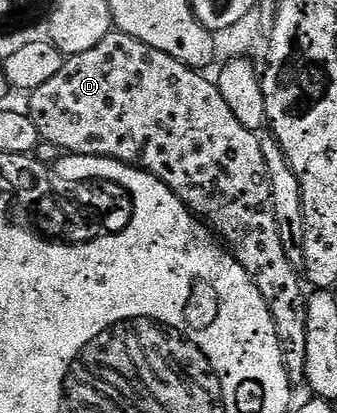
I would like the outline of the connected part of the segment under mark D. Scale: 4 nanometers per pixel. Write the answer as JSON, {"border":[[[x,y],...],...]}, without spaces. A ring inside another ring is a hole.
{"border":[[[112,32],[105,36],[105,40],[101,40],[101,44],[97,44],[97,48],[89,48],[89,52],[70,55],[64,61],[61,72],[53,75],[46,84],[41,84],[41,88],[30,91],[30,102],[27,105],[26,113],[30,115],[33,124],[36,125],[42,141],[57,144],[67,154],[101,156],[102,158],[112,158],[118,162],[124,162],[130,166],[140,166],[153,176],[157,176],[157,180],[164,182],[191,209],[192,214],[202,219],[222,239],[226,249],[235,255],[235,259],[245,268],[245,272],[249,272],[253,284],[257,284],[257,288],[273,316],[273,324],[277,328],[277,340],[281,344],[281,356],[285,360],[287,374],[292,383],[299,384],[305,379],[305,332],[307,331],[307,299],[305,289],[303,290],[305,282],[300,271],[289,260],[289,256],[285,256],[285,248],[281,244],[281,235],[277,233],[273,192],[271,191],[269,172],[266,171],[265,157],[262,156],[260,135],[256,131],[245,128],[245,124],[241,124],[241,120],[237,120],[237,116],[233,116],[229,104],[225,104],[225,96],[221,96],[218,85],[212,79],[210,82],[206,78],[207,76],[206,73],[181,64],[165,52],[157,52],[157,48],[149,48],[149,44],[141,44],[141,40],[137,40],[133,36]]]}

